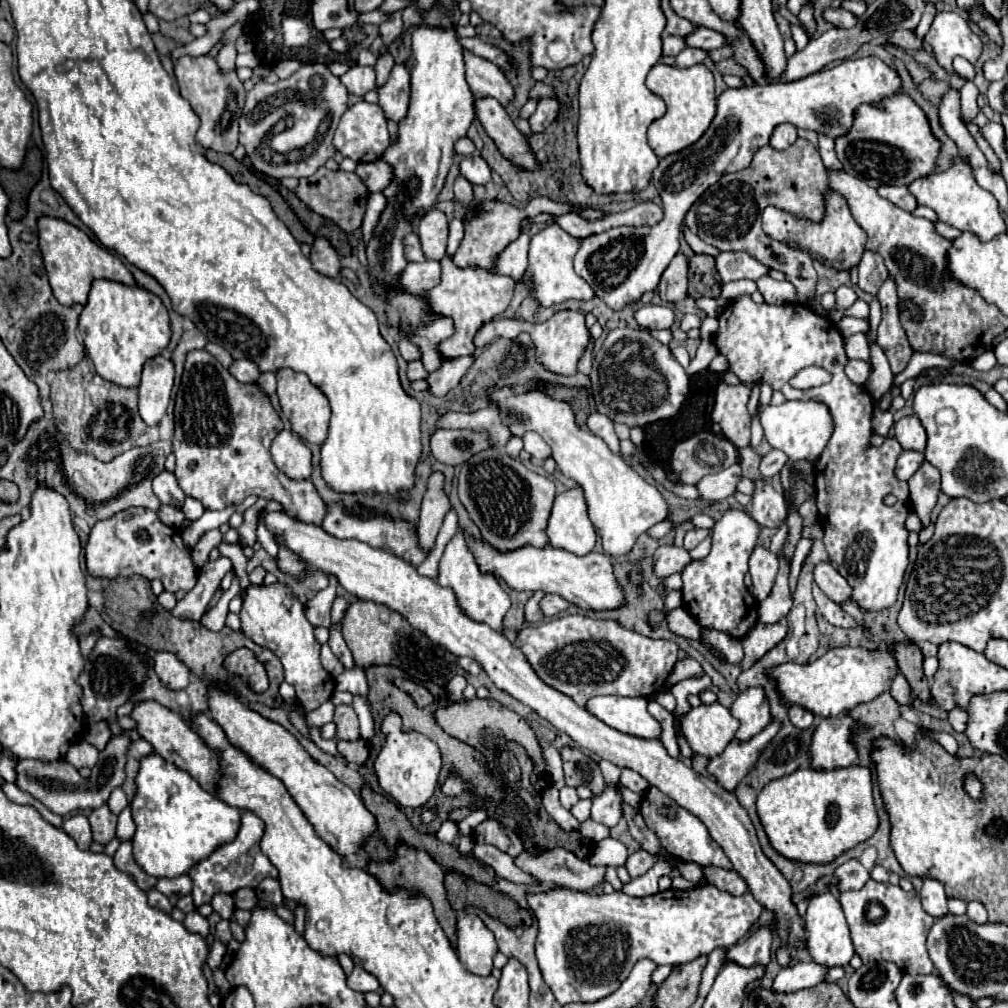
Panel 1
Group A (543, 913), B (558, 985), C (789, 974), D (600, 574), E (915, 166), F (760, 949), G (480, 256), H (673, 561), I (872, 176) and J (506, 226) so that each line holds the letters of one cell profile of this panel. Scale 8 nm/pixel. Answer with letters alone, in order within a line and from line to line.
A B
C
D
E I
F
G J
H

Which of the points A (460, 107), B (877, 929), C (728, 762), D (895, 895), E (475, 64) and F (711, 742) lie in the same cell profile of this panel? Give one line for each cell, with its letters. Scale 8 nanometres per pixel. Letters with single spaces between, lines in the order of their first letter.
A
B D
C
E
F

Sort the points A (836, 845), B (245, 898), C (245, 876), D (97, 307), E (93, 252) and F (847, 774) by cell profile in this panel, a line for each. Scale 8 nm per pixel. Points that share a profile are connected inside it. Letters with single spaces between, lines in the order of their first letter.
A F
B
C
D
E

